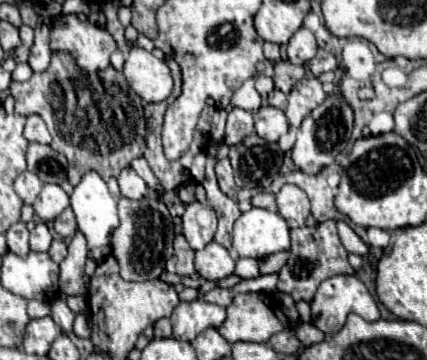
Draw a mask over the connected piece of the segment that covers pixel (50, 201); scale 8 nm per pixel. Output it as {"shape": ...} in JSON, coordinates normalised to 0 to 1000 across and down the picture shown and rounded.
{"shape":[[[105,508],[87,553],[77,558],[77,586],[96,614],[124,614],[143,586],[162,575],[162,542],[129,508]]]}

